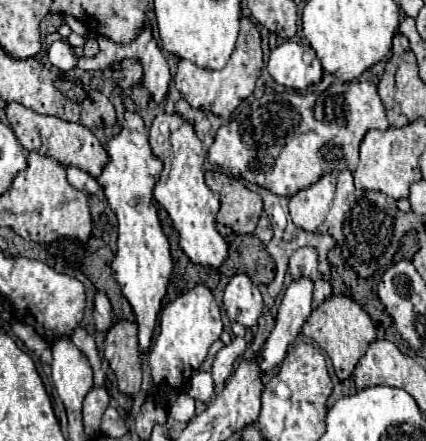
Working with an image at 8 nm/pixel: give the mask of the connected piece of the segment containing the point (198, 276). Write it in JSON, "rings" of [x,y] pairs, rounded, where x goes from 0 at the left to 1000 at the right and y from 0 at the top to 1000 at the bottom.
{"rings":[[[373,472],[373,499],[378,499],[383,526],[392,531],[397,553],[401,553],[401,580],[406,580],[401,644],[406,644],[411,662],[425,671],[425,667],[434,667],[439,658],[448,658],[462,639],[477,639],[477,644],[486,644],[495,658],[505,658],[505,649],[514,644],[516,619],[495,608],[462,603],[462,599],[453,599],[453,594],[439,585],[439,576],[434,576],[434,571],[425,567],[425,558],[420,558],[420,531],[415,531],[415,522],[406,517],[401,494],[397,494],[397,485],[392,485],[383,472]]]}

